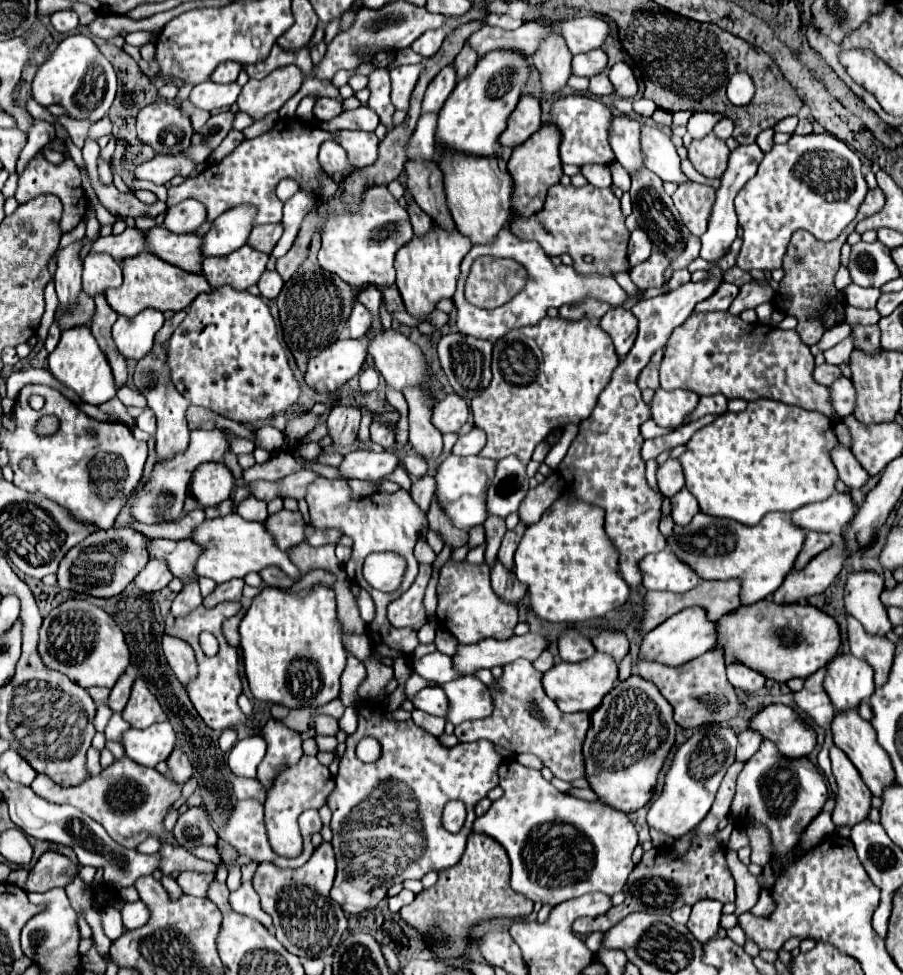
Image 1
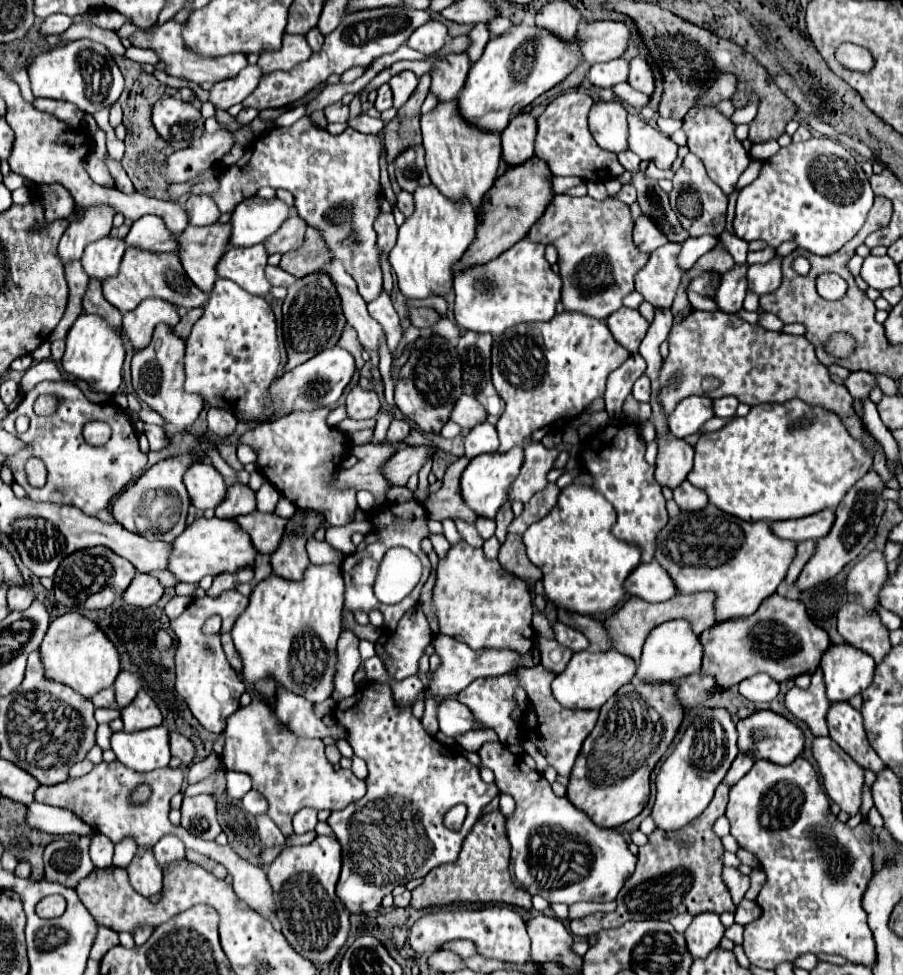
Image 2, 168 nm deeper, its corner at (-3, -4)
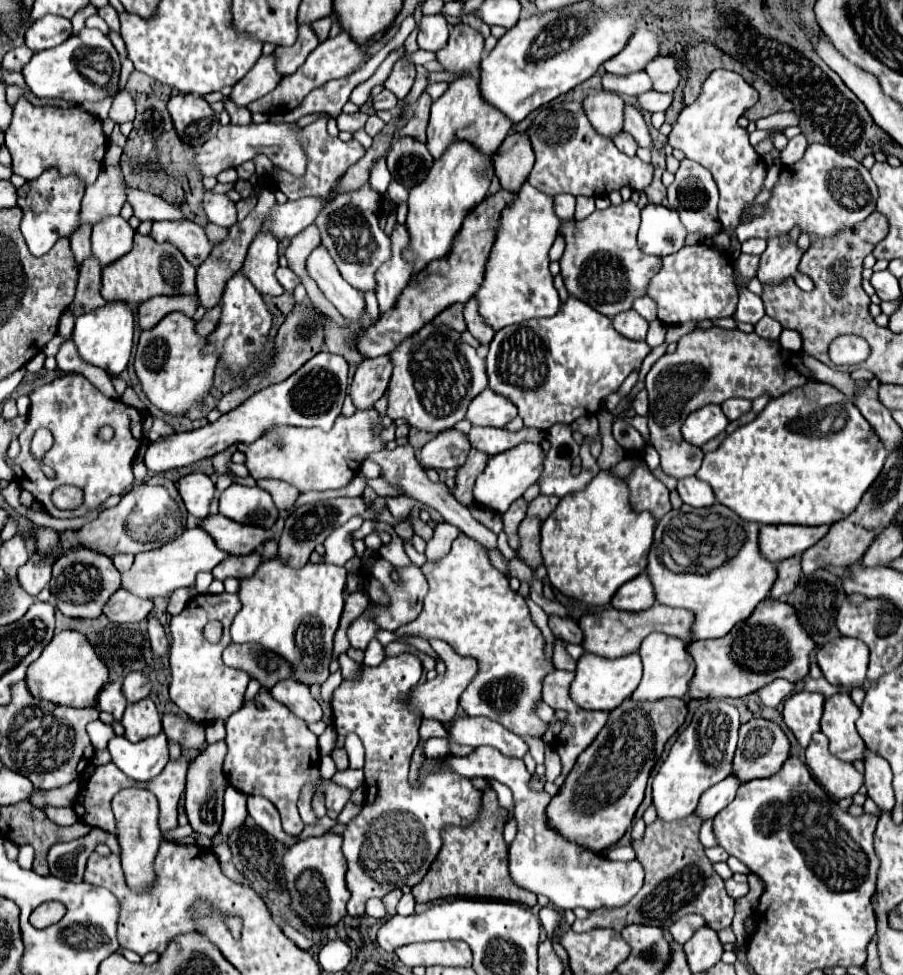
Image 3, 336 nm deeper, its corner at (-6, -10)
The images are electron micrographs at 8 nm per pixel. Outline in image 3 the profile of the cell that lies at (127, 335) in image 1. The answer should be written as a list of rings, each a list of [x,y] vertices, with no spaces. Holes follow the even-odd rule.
[[[154,296],[152,300],[140,304],[138,322],[140,328],[152,328],[158,324],[168,312],[182,312],[186,316],[194,316],[198,308],[198,296]]]

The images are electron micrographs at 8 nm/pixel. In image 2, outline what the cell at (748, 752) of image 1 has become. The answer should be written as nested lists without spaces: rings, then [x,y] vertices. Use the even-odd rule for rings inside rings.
[[[739,754],[739,756],[735,758],[735,762],[733,762],[733,766],[729,768],[729,772],[727,772],[727,776],[725,776],[725,782],[727,782],[729,786],[737,784],[737,782],[751,770],[753,762],[755,762],[755,760],[753,760],[751,754]]]

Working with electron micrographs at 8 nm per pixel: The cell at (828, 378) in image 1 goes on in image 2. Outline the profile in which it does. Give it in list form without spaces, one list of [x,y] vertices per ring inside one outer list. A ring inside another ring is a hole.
[[[851,372],[843,380],[843,386],[853,394],[853,398],[867,398],[871,386],[875,386],[875,378],[869,372]]]

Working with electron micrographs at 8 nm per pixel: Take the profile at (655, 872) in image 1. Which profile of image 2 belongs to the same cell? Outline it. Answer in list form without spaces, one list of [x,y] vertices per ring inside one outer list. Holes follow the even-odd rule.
[[[721,782],[707,810],[697,816],[689,826],[675,832],[665,832],[657,828],[649,836],[649,842],[639,848],[637,870],[627,878],[625,886],[621,888],[617,896],[617,910],[609,914],[595,912],[585,918],[571,920],[571,932],[581,938],[591,938],[599,930],[617,928],[629,920],[671,920],[681,912],[689,912],[691,916],[697,916],[701,912],[735,912],[731,894],[721,878],[721,856],[725,848],[721,846],[721,838],[713,832],[713,824],[719,816],[725,814],[727,802],[729,784]]]

